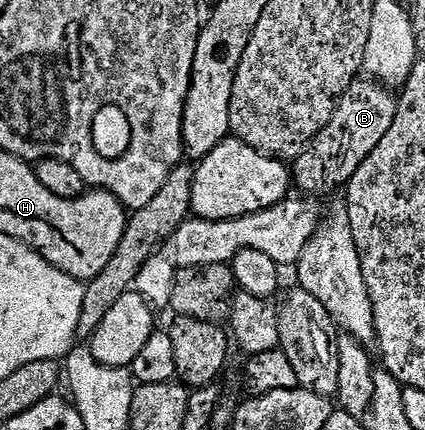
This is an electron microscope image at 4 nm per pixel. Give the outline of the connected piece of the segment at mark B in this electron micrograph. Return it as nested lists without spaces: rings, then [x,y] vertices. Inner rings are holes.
[[[375,79],[353,81],[340,104],[336,106],[330,123],[326,123],[324,130],[312,140],[311,145],[305,148],[304,154],[295,158],[290,169],[295,188],[297,185],[302,191],[301,194],[312,195],[308,193],[324,193],[327,189],[338,188],[339,185],[340,188],[347,186],[348,180],[354,175],[354,171],[358,171],[358,167],[362,167],[362,163],[366,163],[370,151],[374,151],[374,147],[378,147],[378,143],[382,143],[386,131],[390,131],[390,127],[394,124],[394,115],[397,111],[398,97],[389,86]]]

